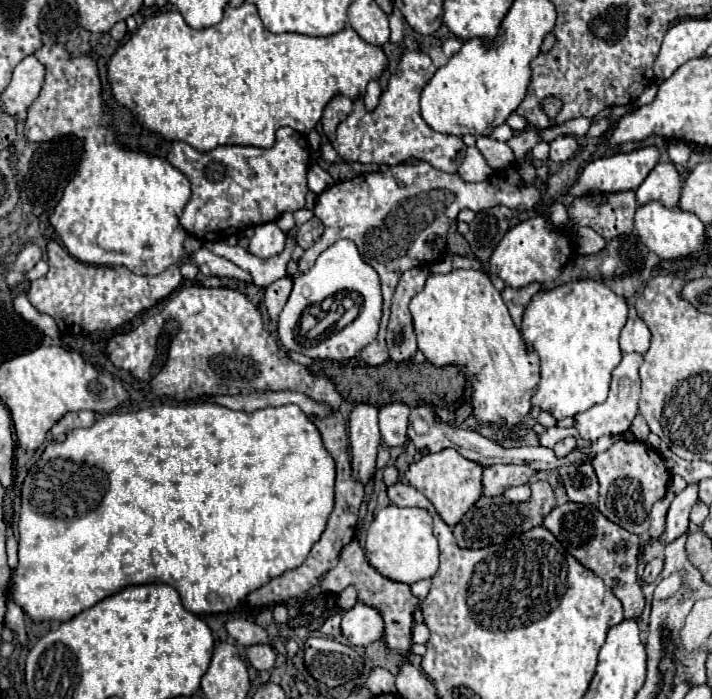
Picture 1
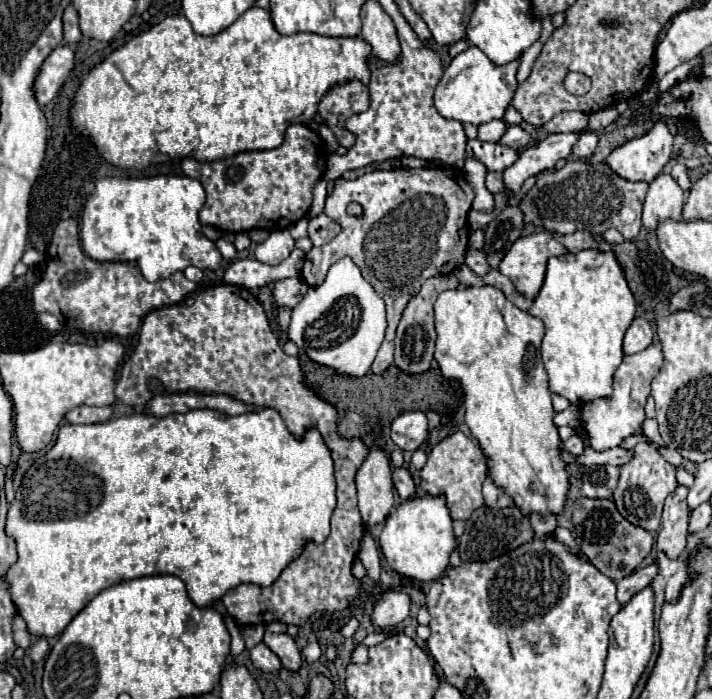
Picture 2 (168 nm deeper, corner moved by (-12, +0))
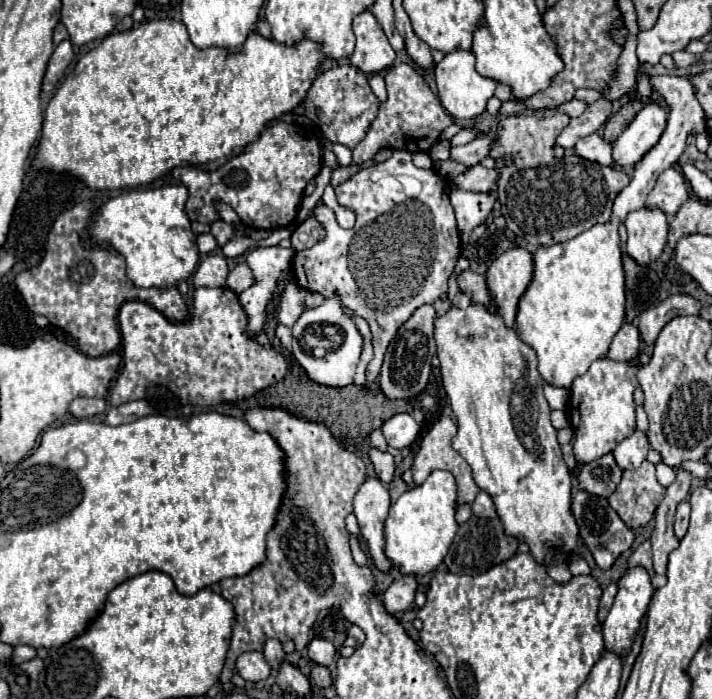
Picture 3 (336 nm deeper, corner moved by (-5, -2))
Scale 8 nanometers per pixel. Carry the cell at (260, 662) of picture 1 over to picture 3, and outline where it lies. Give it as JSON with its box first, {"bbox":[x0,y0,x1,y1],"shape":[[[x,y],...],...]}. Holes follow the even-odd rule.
{"bbox":[237,651,271,681],"shape":[[[249,651],[237,659],[237,671],[245,681],[261,681],[269,677],[271,667],[261,651]]]}

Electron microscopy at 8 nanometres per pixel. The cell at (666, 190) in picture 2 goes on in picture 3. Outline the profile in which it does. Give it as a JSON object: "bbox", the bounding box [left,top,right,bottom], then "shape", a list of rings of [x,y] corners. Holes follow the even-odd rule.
{"bbox":[625,207,669,265],"shape":[[[641,207],[627,215],[625,227],[629,233],[627,253],[641,265],[647,265],[663,253],[667,245],[669,221],[659,207]]]}

